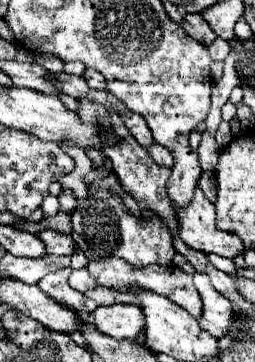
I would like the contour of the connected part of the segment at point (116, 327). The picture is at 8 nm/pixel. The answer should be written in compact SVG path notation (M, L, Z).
M137 305L97 307L93 315L97 329L115 339L135 341L145 331L145 315Z

